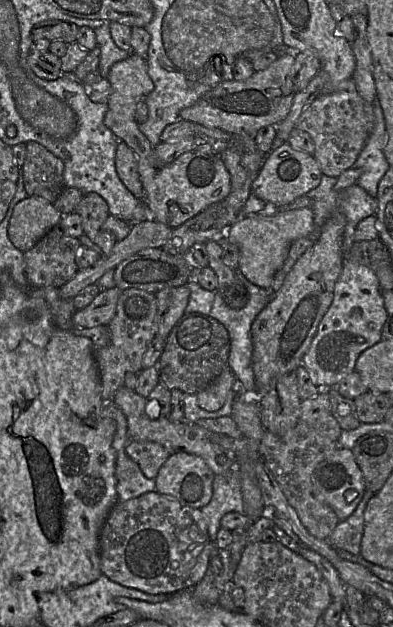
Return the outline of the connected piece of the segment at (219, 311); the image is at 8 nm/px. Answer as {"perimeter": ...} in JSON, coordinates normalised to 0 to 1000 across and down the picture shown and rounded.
{"perimeter":[[[603,431],[601,439],[634,466],[631,483],[613,493],[593,493],[578,488],[562,470],[550,467],[532,504],[565,515],[583,531],[585,561],[580,569],[580,584],[598,598],[603,611],[621,625],[641,632],[651,632],[654,624],[641,585],[644,545],[639,536],[639,518],[651,504],[687,482],[695,469],[690,461],[672,461],[631,448],[611,431]]]}

